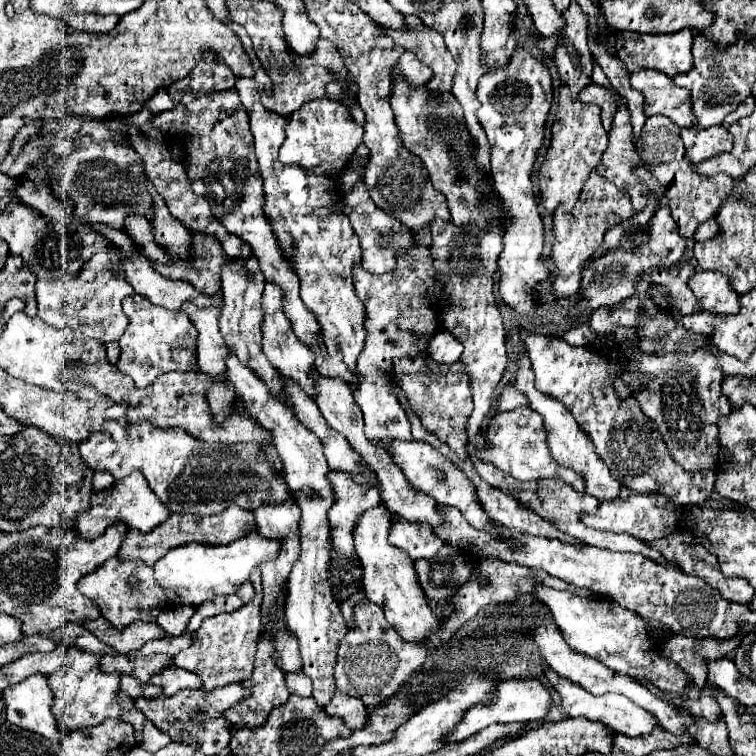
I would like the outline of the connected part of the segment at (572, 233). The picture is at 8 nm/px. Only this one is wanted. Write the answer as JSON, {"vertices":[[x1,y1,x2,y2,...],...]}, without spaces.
{"vertices":[[591,172,589,180,585,182,585,188,581,190,581,196,573,208,573,212,565,212,563,208,557,208,553,214,553,248,551,248,551,264,557,268,557,274,551,280,551,288,555,292,555,298,569,298,577,292,579,280,581,280,581,264,595,254,595,250,603,244,603,236,609,228,629,220,633,216,633,206,629,204,629,196,625,192,617,192,617,186,609,180,605,180,599,172]]}

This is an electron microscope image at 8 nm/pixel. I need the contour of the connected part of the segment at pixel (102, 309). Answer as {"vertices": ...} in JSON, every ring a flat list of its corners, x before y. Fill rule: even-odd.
{"vertices":[[105,256,95,258,89,262,89,268,77,280,69,276,69,280,55,280,55,282,45,282,39,280,35,284,37,292,37,304,39,304,39,318,45,320,47,324,53,324,57,328,75,324,85,330,87,336,97,338,99,342,111,342,119,340,121,332,125,332,129,318,125,316,121,302,125,296,133,292,129,282,121,276,113,276,109,268,105,268]]}

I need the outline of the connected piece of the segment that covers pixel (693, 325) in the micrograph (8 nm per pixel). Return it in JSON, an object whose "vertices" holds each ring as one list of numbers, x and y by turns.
{"vertices":[[697,312,697,314,691,314,691,316,683,316,683,326,691,332,701,332,701,334,707,334,711,336,713,332,713,320,715,316,709,314,709,312]]}

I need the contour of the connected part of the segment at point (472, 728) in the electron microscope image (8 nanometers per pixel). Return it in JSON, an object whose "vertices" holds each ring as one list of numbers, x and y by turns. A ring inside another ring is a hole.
{"vertices":[[509,678,509,680,503,680,497,688,497,696,493,698,493,704,479,704,479,706,469,708,469,712,465,712,465,720,461,720,457,730,449,734,449,742,463,740,467,736,483,730,485,726,495,724,495,722,507,724,507,722,543,720,545,714,549,712,549,708,551,708,551,694,537,678]]}

